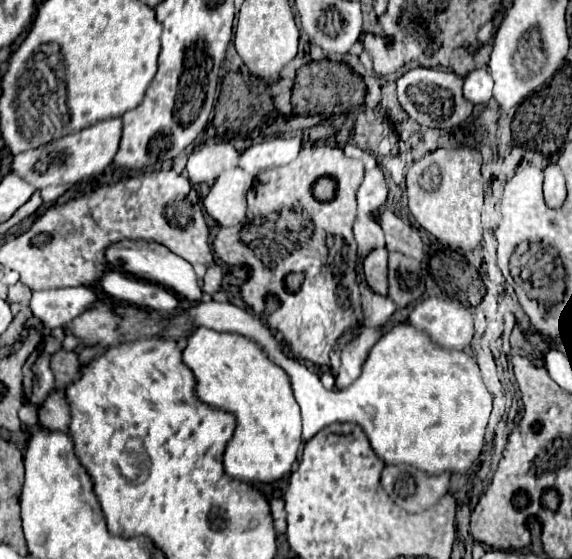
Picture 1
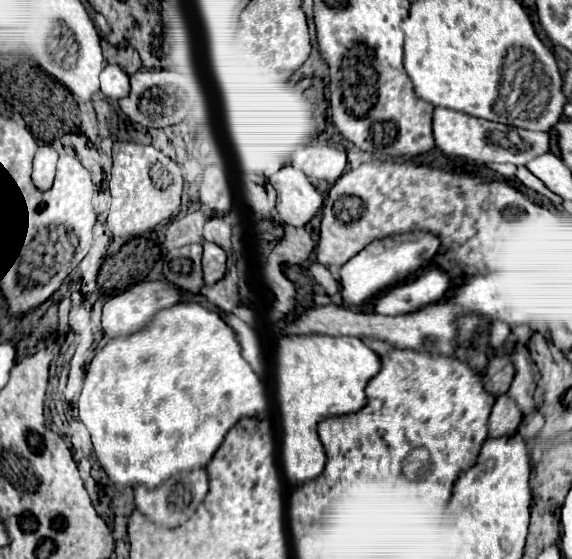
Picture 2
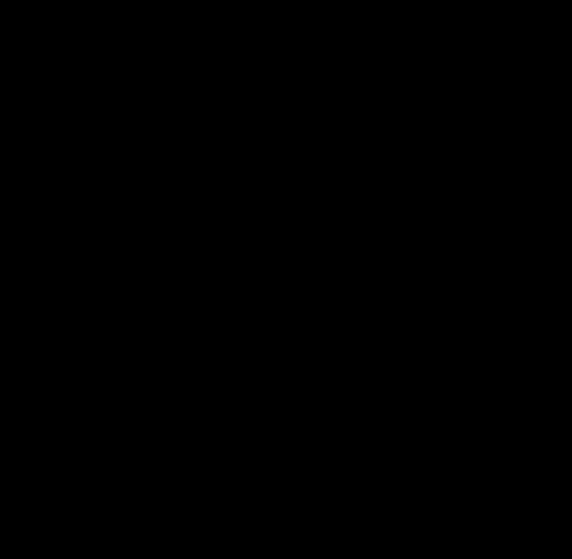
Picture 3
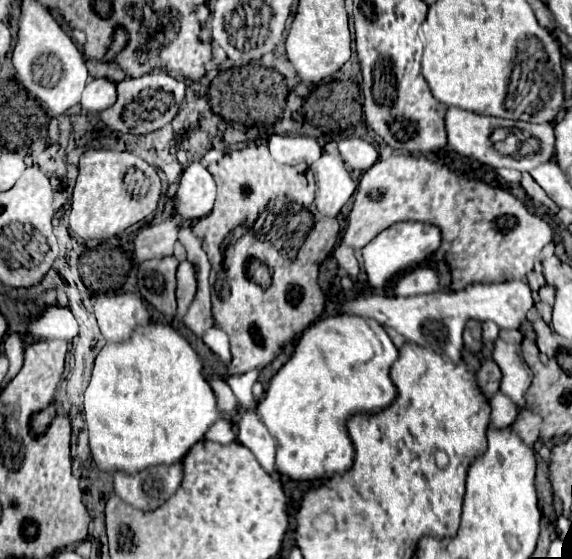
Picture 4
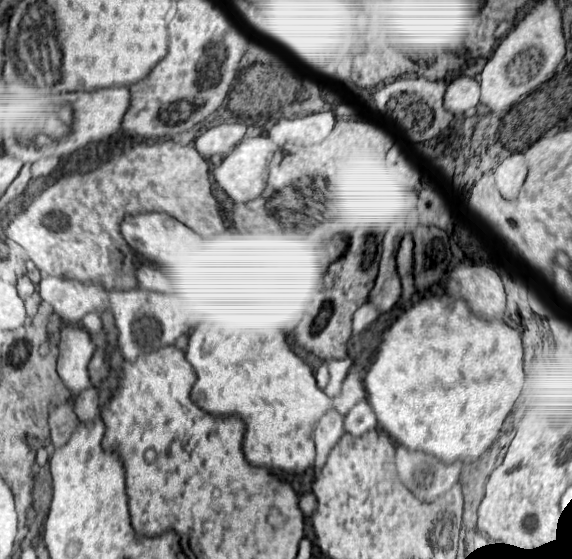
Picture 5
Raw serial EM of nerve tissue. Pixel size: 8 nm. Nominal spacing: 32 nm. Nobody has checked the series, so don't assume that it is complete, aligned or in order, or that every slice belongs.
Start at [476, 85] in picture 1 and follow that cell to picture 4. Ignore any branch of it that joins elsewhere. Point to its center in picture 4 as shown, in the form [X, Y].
[98, 96]

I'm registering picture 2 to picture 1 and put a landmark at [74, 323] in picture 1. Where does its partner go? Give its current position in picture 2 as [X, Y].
[495, 321]

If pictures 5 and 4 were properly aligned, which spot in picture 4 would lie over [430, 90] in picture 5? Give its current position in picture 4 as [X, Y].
[133, 85]

